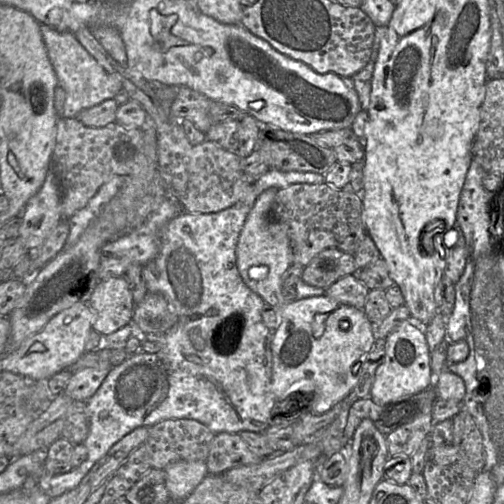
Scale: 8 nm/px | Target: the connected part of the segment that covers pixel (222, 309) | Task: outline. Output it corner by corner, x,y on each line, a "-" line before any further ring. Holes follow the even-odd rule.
270,169
261,175
255,183
250,184
246,195
231,207
225,208
217,212
201,213
201,212
182,212
180,215
167,222
160,232
160,250
158,255
146,265
143,266
143,276
145,278
148,292
159,293
165,297
169,305
173,308
173,312
177,315
177,323
165,334
160,336
160,350
156,353
135,353
130,355
126,360
113,367
106,378
95,391
95,393
86,401
89,416
89,433
84,440
84,445
87,448
87,459
77,468
54,476
47,477
48,494
51,498
57,498
64,493
75,489
86,474
90,471
93,465
100,460
109,449
118,442
126,434
134,429
146,426
150,427
158,422
170,418
190,418
200,421
205,424
214,434
220,432
239,433
242,431
263,432
271,425
271,412
278,400
272,392
272,340
273,333
262,319
261,311
265,301
263,298
252,291
243,281
237,266
236,247
239,240
240,232
244,226
247,215
252,209
257,197
266,189
269,188
285,188
295,183
324,183
325,177
322,174
314,172
300,171
279,171
-
223,325
234,325
234,338
230,339
227,344
223,345

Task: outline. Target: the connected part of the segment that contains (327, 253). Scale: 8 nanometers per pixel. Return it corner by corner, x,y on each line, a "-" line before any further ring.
327,248
303,267
301,279
309,285
326,289
340,278
356,273
357,266
353,254

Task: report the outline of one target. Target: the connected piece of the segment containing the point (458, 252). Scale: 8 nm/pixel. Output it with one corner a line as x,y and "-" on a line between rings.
457,223
452,230
446,233
444,242
448,248
444,276
455,285
464,272
468,258
464,234

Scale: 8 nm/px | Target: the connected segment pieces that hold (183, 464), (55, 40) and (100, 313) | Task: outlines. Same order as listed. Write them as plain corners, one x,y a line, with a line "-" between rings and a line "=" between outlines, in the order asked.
178,461
164,470
170,499
176,503
192,493
208,474
206,461
=
40,24
40,27
48,57
58,79
57,85
60,85
66,94
59,118
76,118
82,110
114,98
123,89
120,76
107,72
82,46
74,33
61,32
44,24
=
124,276
99,281
88,304
93,312
92,329
103,336
128,325
136,305

